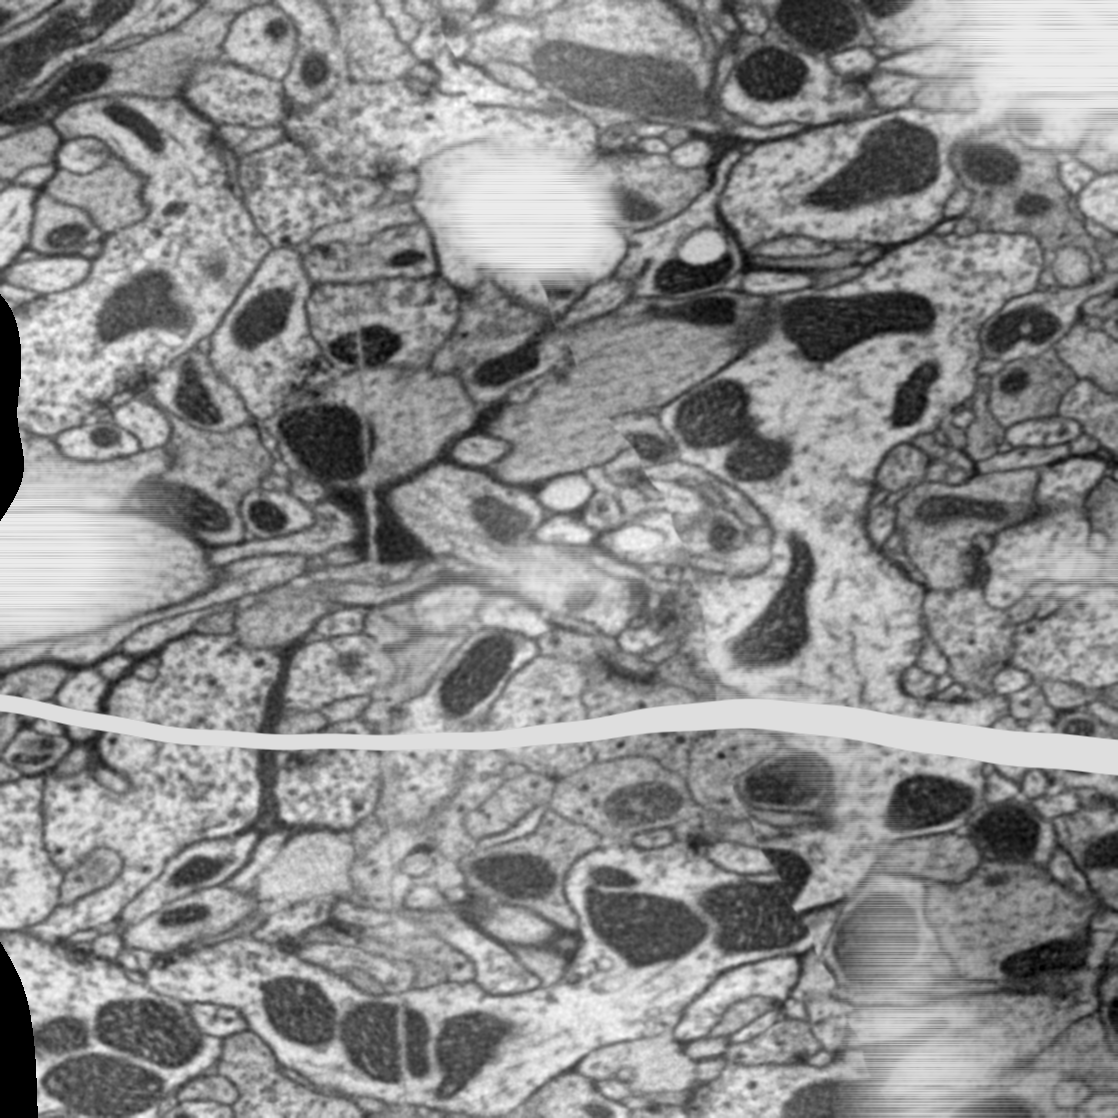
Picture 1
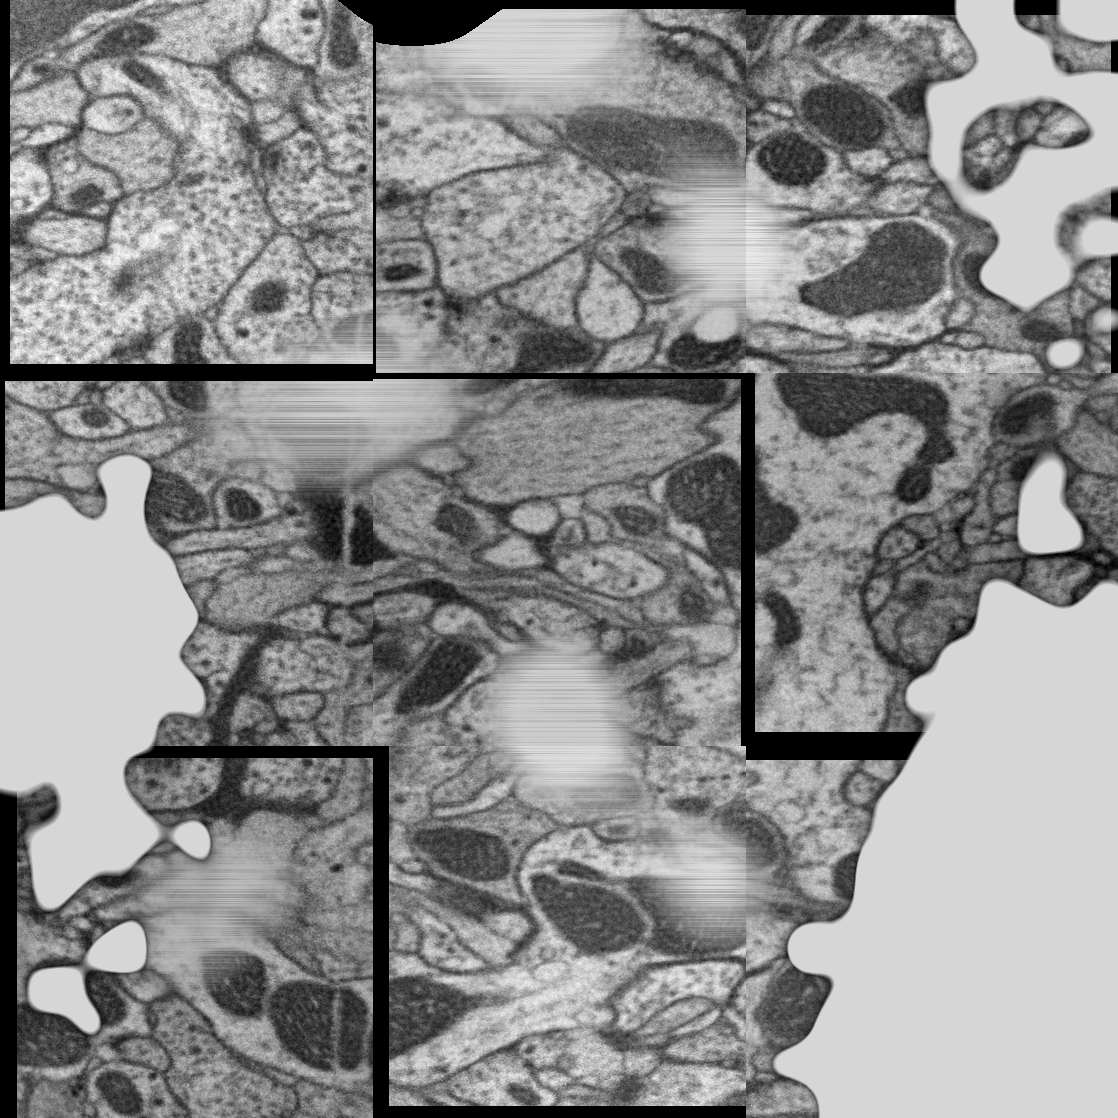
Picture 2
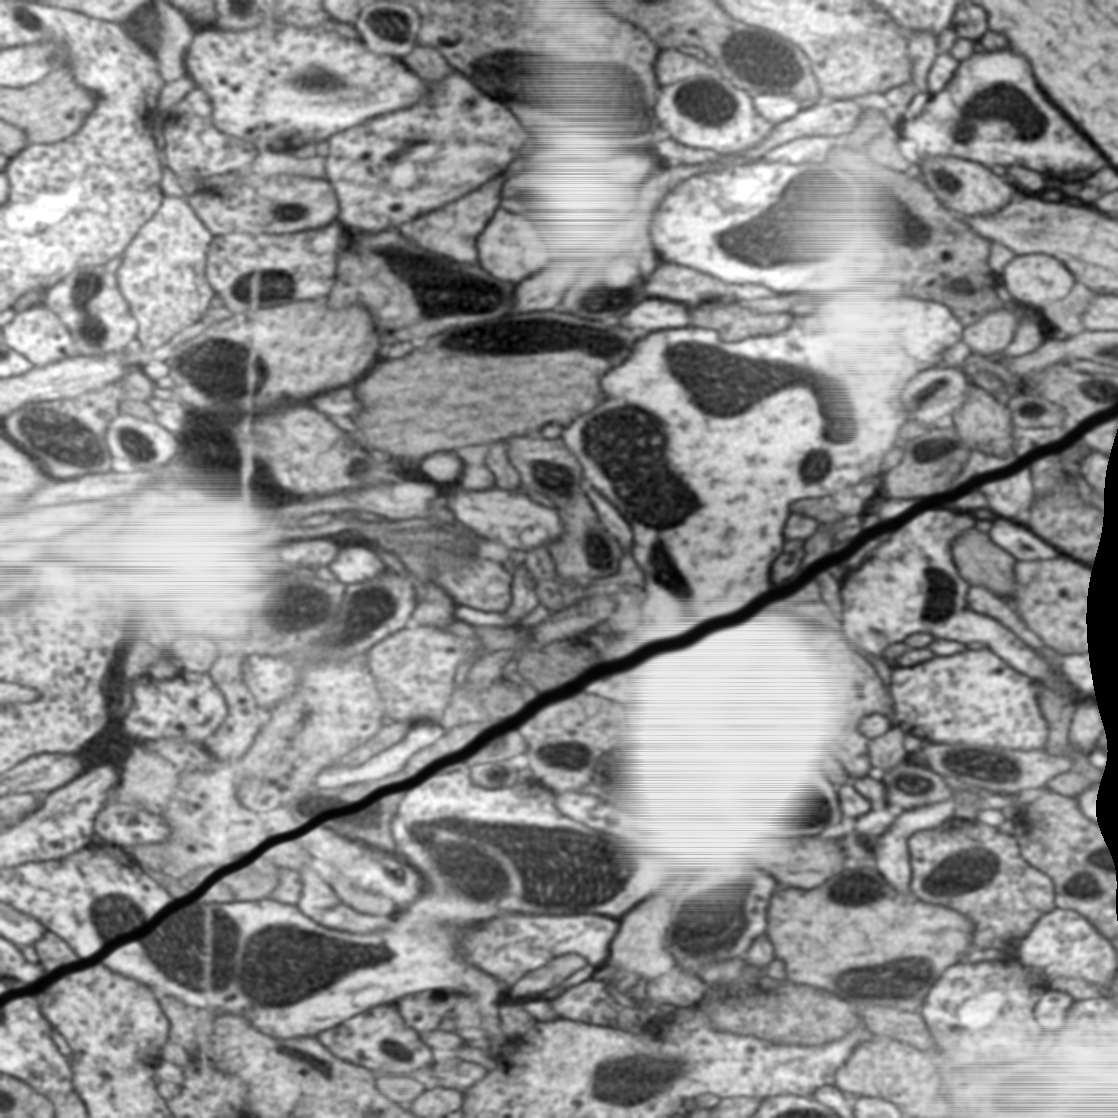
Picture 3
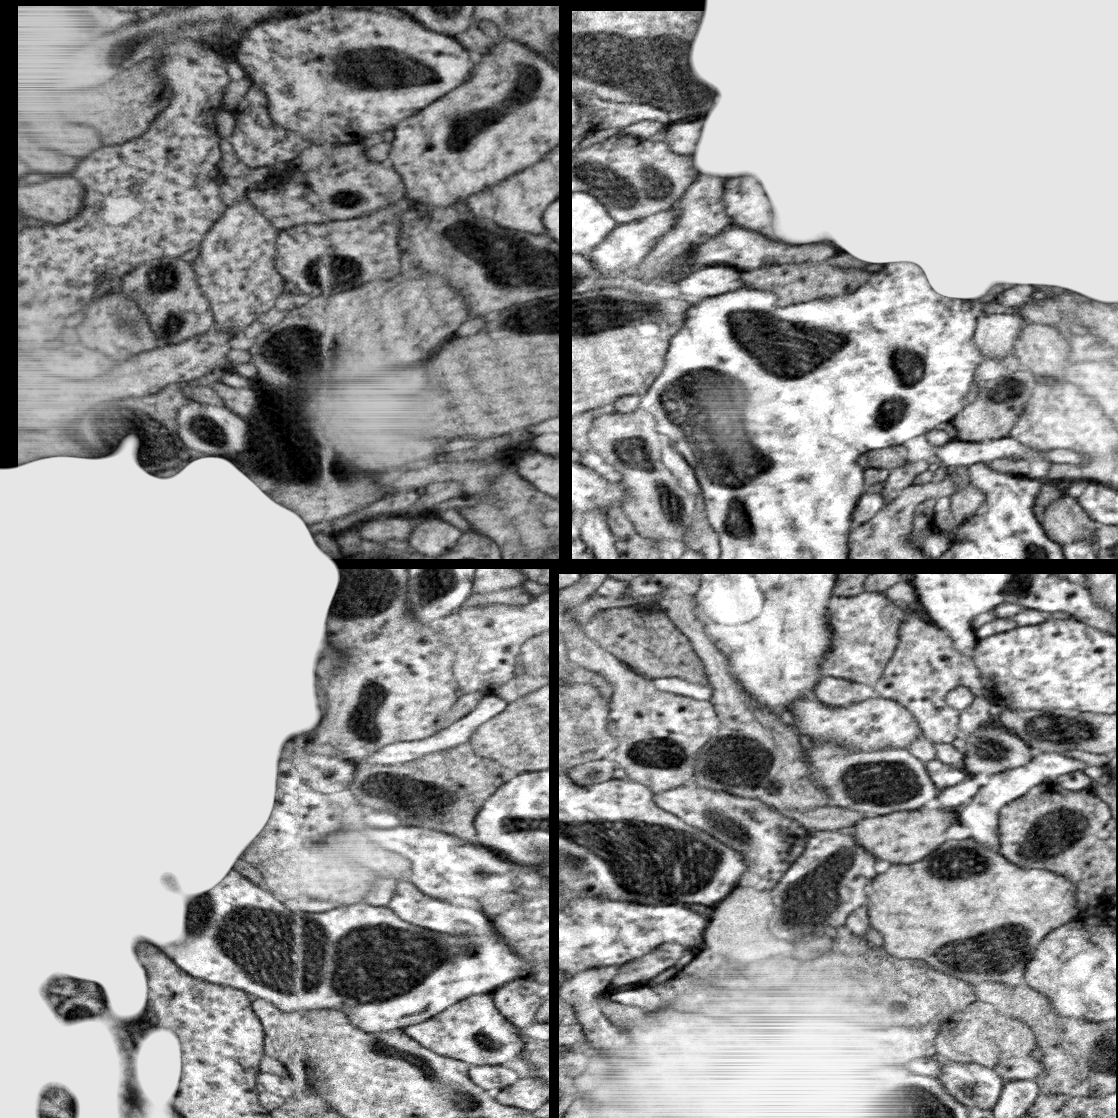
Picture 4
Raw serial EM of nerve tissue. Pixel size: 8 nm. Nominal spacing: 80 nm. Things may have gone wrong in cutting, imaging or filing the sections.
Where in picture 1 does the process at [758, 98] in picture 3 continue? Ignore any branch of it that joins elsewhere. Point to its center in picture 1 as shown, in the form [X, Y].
[859, 62]

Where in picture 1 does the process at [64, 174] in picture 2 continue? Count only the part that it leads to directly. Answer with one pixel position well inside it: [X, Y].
[75, 229]

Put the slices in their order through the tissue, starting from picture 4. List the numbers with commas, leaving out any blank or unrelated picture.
4, 3, 2, 1

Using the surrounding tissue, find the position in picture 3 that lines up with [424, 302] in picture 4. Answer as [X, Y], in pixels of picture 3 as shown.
[352, 320]

